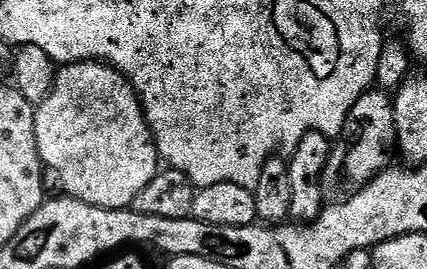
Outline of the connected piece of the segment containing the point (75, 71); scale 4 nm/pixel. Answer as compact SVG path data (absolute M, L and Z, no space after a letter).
M69 62L59 67L56 86L36 112L36 139L40 158L49 171L60 174L69 195L98 208L127 210L132 201L162 169L160 147L144 114L136 87L106 62Z

